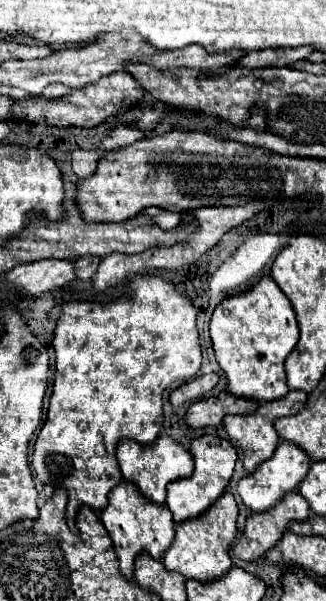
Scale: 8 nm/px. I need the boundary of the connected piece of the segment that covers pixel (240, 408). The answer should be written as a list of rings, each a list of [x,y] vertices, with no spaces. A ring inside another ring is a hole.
[[[220,392],[216,398],[194,402],[186,412],[186,424],[192,430],[208,428],[208,426],[220,426],[224,416],[228,414],[250,414],[258,408],[254,400],[236,398],[228,392]]]

